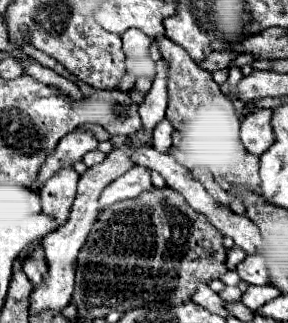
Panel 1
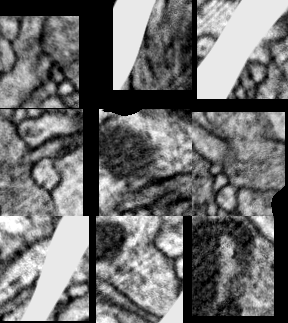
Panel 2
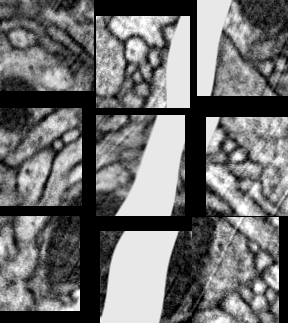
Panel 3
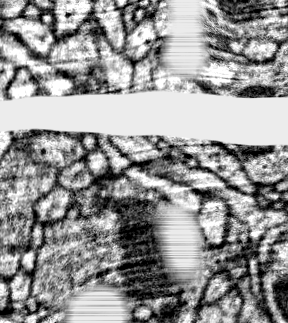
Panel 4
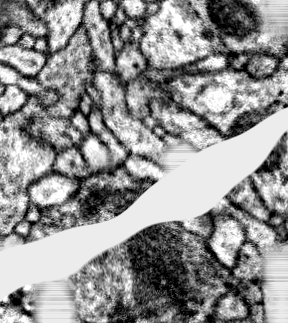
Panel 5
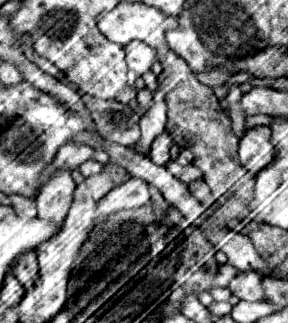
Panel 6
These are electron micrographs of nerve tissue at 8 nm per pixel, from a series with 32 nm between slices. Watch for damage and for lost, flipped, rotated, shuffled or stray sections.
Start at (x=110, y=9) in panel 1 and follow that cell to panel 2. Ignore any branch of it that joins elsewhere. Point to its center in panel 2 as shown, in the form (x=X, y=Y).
(x=222, y=17)

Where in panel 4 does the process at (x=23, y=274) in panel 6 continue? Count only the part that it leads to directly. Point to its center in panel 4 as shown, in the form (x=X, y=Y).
(x=217, y=286)

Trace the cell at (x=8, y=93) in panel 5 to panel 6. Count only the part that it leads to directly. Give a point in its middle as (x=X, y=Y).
(x=257, y=152)

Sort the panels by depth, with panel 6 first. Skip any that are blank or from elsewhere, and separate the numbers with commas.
6, 1, 3, 2, 5, 4

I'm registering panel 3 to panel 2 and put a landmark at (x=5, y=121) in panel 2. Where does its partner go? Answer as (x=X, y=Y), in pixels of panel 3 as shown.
(x=255, y=73)

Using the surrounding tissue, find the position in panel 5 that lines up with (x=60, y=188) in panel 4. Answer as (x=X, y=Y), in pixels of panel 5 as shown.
(x=57, y=175)

